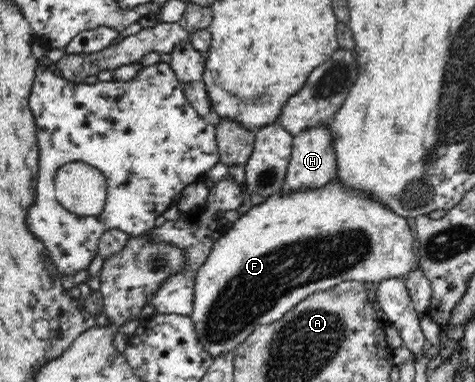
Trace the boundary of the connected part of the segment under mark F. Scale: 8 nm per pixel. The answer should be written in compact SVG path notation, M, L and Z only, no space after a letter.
M335 178L321 189L306 189L305 191L292 193L291 195L280 195L278 193L266 197L263 204L253 206L248 214L241 216L239 220L236 220L233 225L230 225L224 231L217 242L214 243L210 254L206 258L206 262L198 268L194 282L193 308L190 313L190 319L192 319L194 329L196 329L196 335L198 335L198 342L202 344L202 349L207 354L210 354L213 359L218 358L218 356L228 356L228 354L234 352L235 348L252 334L252 331L257 326L269 325L280 320L288 311L291 311L297 304L305 301L314 293L328 290L330 287L351 280L375 286L380 281L389 278L404 277L417 264L415 251L416 240L412 236L412 230L408 226L406 219L397 216L394 212L382 206L382 203L378 203L378 201L370 199L370 197L364 197L358 191L346 189Z

